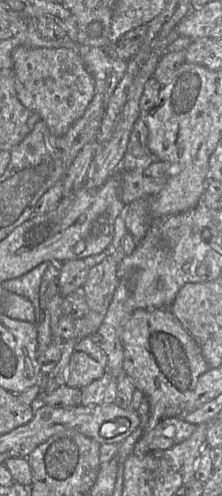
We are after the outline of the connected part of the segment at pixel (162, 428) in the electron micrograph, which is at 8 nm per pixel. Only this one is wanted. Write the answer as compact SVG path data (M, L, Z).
M170 417L163 418L152 430L144 433L150 451L165 450L187 440L195 429L196 425L182 417Z

